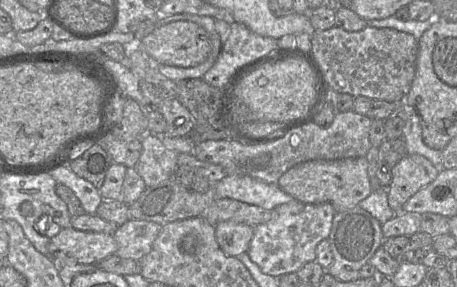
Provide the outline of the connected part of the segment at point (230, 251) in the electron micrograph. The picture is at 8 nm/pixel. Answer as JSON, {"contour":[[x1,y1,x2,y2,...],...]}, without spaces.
{"contour":[[231,221,215,225,216,240,222,251,228,256,237,257,247,252,254,234,254,227]]}

